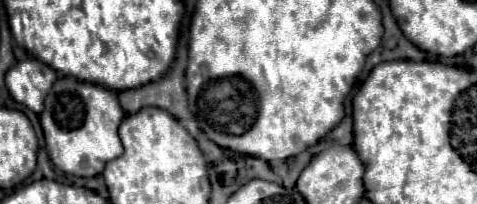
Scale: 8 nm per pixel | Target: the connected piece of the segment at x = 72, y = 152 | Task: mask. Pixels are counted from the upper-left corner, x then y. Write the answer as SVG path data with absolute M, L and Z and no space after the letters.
M60 77L46 97L40 123L44 129L46 151L52 163L76 177L96 177L104 171L104 165L122 155L122 143L118 127L124 119L124 111L114 91L84 83L74 77Z

